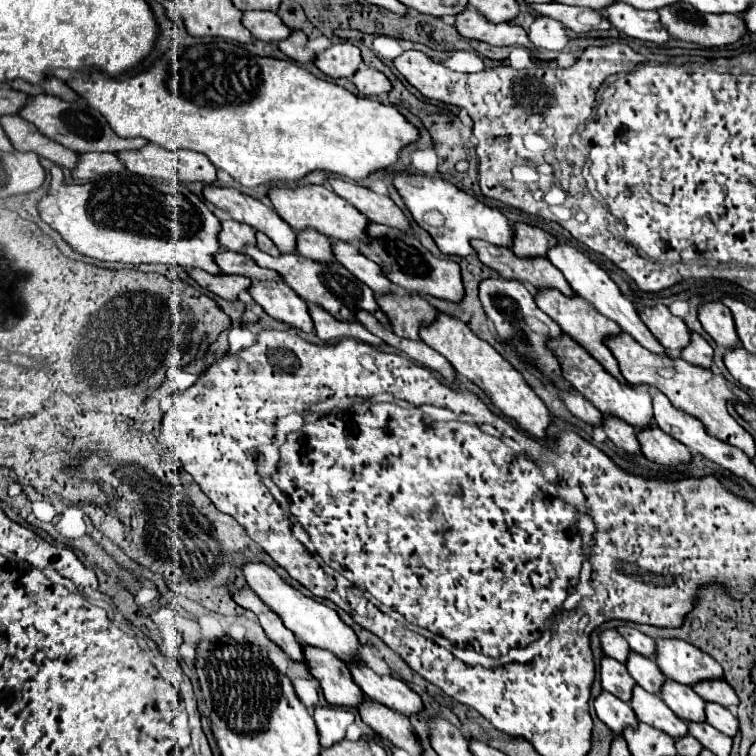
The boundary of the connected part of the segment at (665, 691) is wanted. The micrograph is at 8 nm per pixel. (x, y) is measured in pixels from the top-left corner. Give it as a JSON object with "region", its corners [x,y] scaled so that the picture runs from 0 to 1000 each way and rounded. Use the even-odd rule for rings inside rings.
{"region":[[[878,899],[873,923],[902,952],[915,952],[915,955],[934,952],[931,950],[931,926],[913,907],[899,907],[899,902]]]}

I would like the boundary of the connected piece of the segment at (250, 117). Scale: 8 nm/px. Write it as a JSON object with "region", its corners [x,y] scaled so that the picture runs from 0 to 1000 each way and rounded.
{"region":[[[280,53],[280,56],[270,56],[270,58],[259,58],[254,63],[249,63],[241,74],[235,74],[235,85],[233,77],[228,74],[217,74],[214,79],[209,79],[198,93],[185,95],[180,101],[169,101],[169,103],[156,103],[148,106],[138,98],[127,98],[119,95],[119,106],[108,108],[106,103],[95,103],[90,106],[90,111],[108,127],[116,132],[116,138],[122,143],[127,143],[148,167],[148,172],[159,180],[159,183],[193,183],[196,188],[204,188],[214,196],[222,198],[257,198],[257,201],[267,201],[286,222],[302,228],[310,238],[315,238],[320,246],[325,249],[341,249],[341,246],[373,246],[373,243],[384,243],[384,241],[397,241],[402,233],[407,233],[415,225],[426,225],[426,228],[437,228],[442,233],[450,235],[460,235],[468,241],[479,241],[484,238],[489,230],[500,228],[500,225],[511,225],[513,220],[524,217],[529,212],[529,204],[534,196],[540,196],[542,190],[553,188],[556,183],[556,172],[540,161],[519,138],[505,138],[503,132],[489,132],[489,130],[476,130],[468,127],[466,122],[460,122],[458,116],[423,106],[418,101],[413,101],[407,93],[402,93],[399,87],[392,87],[392,82],[386,79],[365,79],[365,77],[347,77],[347,74],[336,74],[331,71],[325,63],[320,63],[312,56],[302,56],[302,53]]]}

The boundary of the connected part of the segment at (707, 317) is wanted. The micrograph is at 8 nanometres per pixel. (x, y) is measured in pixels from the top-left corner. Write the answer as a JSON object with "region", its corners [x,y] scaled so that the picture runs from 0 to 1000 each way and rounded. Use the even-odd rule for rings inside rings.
{"region":[[[937,399],[937,402],[926,405],[923,421],[926,421],[931,437],[944,447],[944,452],[950,458],[955,458],[958,463],[979,460],[979,447],[971,434],[968,413],[958,402]]]}

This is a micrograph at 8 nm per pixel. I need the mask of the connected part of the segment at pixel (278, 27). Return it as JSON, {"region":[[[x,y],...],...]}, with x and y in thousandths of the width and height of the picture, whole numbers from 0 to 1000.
{"region":[[[333,13],[323,16],[323,34],[333,42],[336,50],[349,56],[370,56],[384,48],[384,37],[373,29],[373,24],[354,13]]]}

